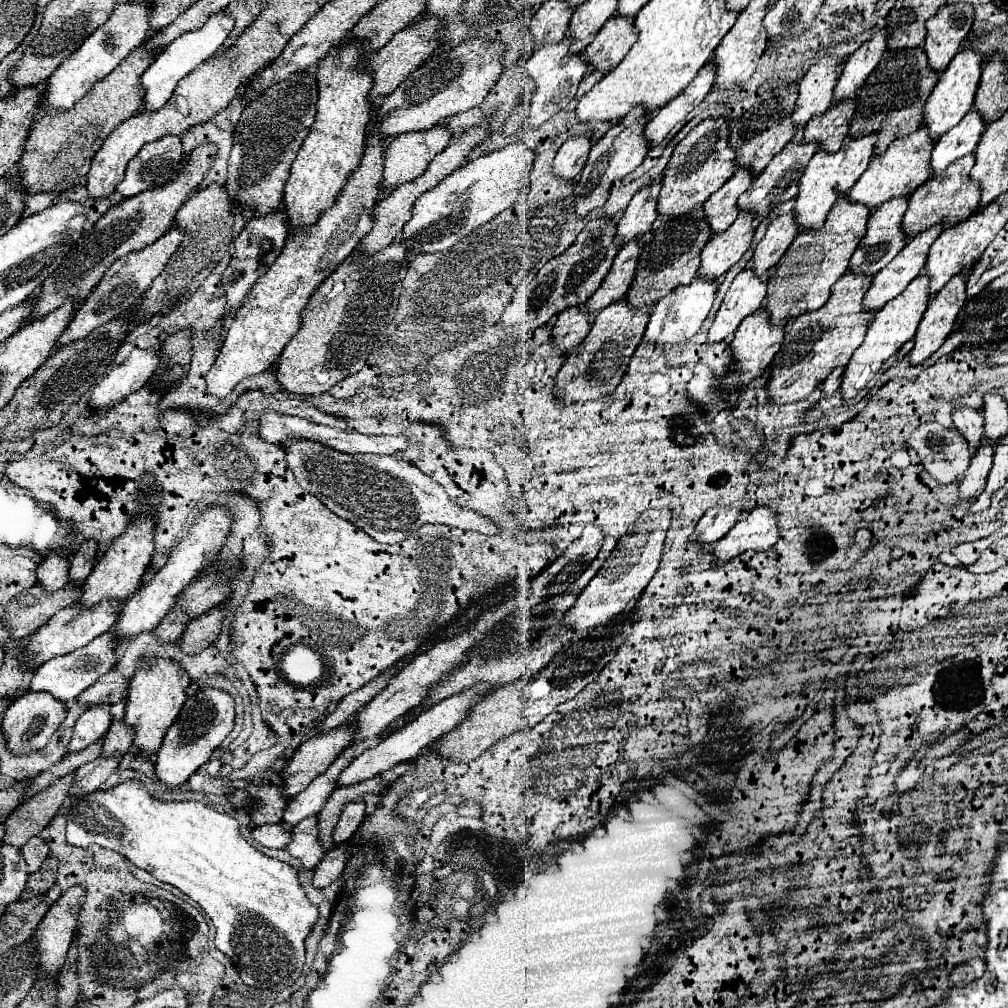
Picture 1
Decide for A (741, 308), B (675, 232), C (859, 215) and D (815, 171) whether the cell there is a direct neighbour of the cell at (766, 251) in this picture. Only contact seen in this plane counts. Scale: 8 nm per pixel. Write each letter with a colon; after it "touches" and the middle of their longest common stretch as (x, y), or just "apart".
A: touches (756, 272)
B: apart
C: touches (785, 251)
D: touches (795, 219)

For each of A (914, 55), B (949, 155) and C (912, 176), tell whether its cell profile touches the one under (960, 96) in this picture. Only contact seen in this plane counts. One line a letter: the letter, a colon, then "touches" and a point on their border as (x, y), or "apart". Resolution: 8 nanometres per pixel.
A: touches (928, 97)
B: touches (954, 125)
C: touches (929, 131)

